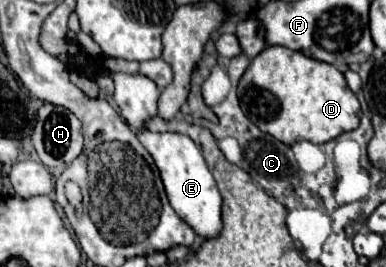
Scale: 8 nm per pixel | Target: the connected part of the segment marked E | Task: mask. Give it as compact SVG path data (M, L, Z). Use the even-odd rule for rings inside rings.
M137 133L137 139L155 159L169 203L175 209L175 213L183 221L187 221L197 235L205 239L217 237L217 233L221 231L221 195L195 143L181 133Z

